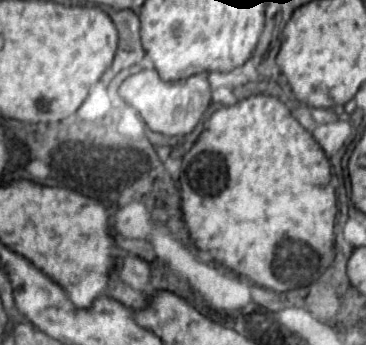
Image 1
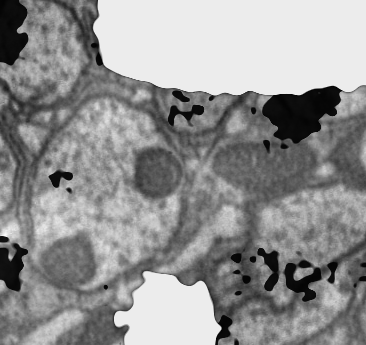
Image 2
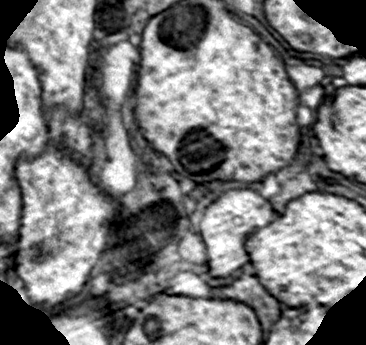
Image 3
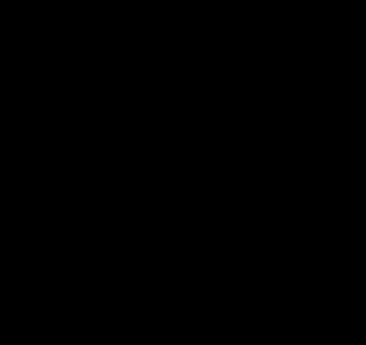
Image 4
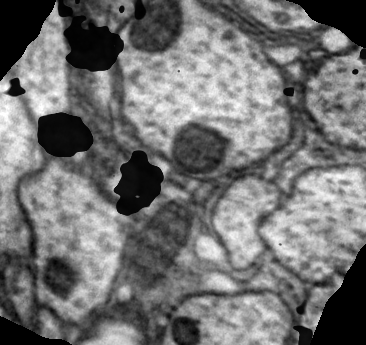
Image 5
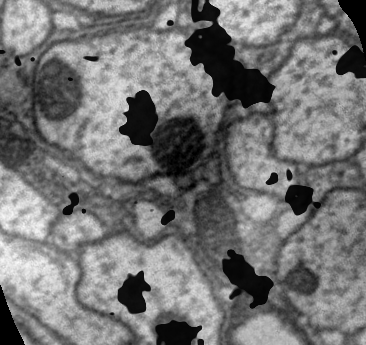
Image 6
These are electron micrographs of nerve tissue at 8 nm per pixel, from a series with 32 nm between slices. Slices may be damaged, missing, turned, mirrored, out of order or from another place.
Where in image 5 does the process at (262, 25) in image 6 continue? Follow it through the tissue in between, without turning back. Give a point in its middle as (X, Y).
(364, 98)

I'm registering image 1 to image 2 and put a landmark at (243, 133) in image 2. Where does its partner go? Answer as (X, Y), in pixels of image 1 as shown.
(122, 133)

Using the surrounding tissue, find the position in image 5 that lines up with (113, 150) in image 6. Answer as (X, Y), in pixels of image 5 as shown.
(151, 106)

